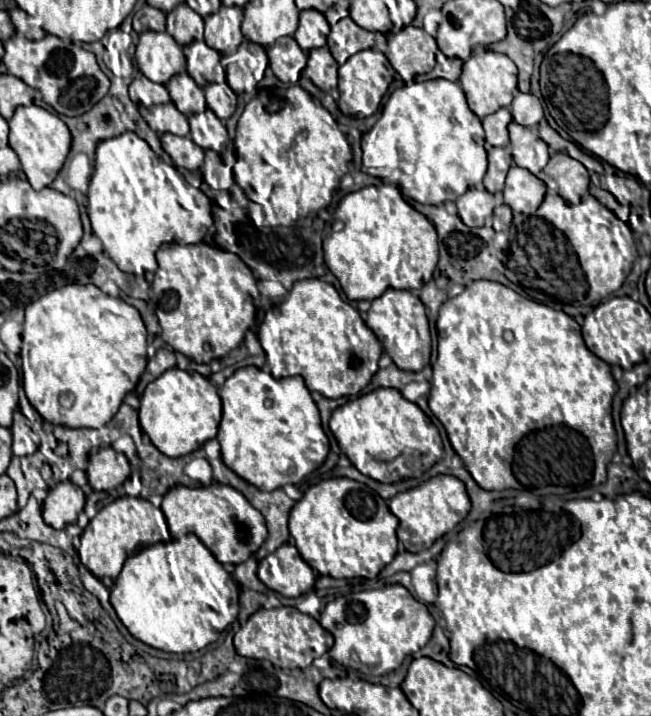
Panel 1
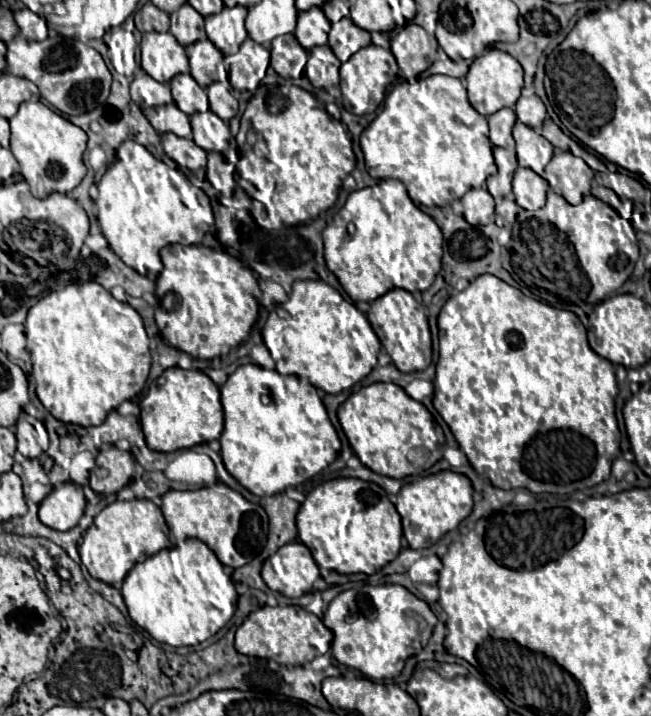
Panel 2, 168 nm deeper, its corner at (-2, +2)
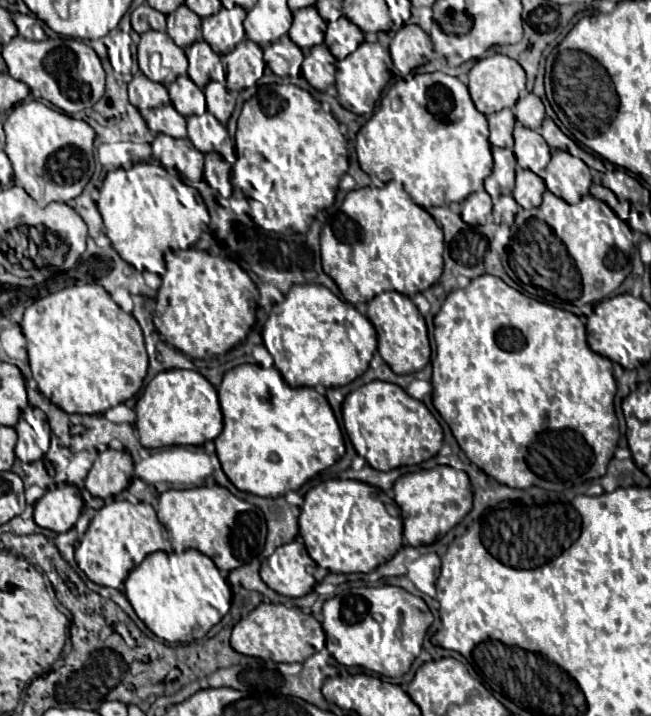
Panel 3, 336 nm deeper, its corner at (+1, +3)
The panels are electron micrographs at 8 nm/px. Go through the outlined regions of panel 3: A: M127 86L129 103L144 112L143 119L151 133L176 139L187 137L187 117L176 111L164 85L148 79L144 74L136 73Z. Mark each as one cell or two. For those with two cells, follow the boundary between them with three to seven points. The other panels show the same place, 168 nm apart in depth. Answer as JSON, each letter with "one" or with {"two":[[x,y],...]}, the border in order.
{"A":{"two":[[170,102],[149,107],[143,111]]}}

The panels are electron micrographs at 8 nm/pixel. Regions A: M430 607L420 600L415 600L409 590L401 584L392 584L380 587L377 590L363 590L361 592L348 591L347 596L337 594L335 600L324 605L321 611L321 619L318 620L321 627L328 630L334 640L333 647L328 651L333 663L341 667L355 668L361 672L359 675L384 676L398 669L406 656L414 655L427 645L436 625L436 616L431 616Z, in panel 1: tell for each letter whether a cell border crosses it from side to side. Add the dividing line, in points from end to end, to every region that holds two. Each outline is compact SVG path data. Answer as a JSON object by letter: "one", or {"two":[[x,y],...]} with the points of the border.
{"A":"one"}

